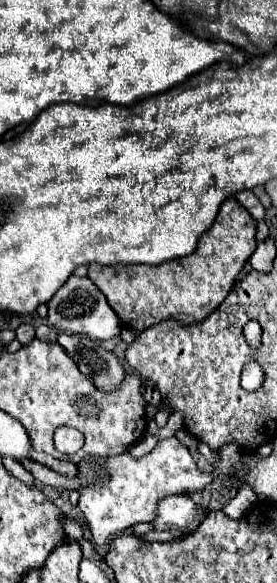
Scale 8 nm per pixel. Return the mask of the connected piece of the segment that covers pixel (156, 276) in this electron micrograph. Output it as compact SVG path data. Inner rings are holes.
M229 198L221 204L211 228L199 238L197 250L193 254L173 262L163 262L159 266L91 264L89 278L105 294L109 306L129 330L143 332L151 324L167 318L179 320L183 324L193 324L203 320L223 302L255 246L255 220L235 198Z

